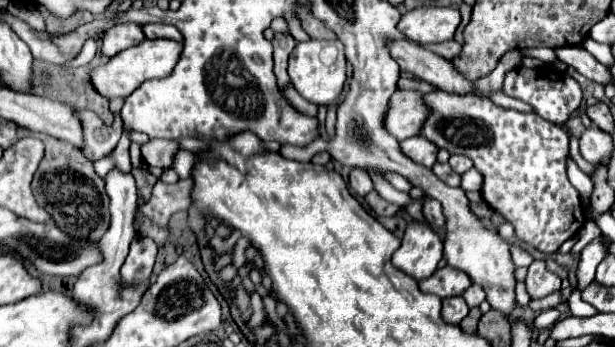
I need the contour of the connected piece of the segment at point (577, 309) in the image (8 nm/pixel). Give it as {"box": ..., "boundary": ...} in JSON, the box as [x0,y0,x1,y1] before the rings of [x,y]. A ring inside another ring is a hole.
{"box":[568,289,598,317],"boundary":[[[577,289],[571,293],[568,303],[571,313],[575,317],[591,317],[598,313],[593,306],[582,300],[581,293],[577,292]]]}

